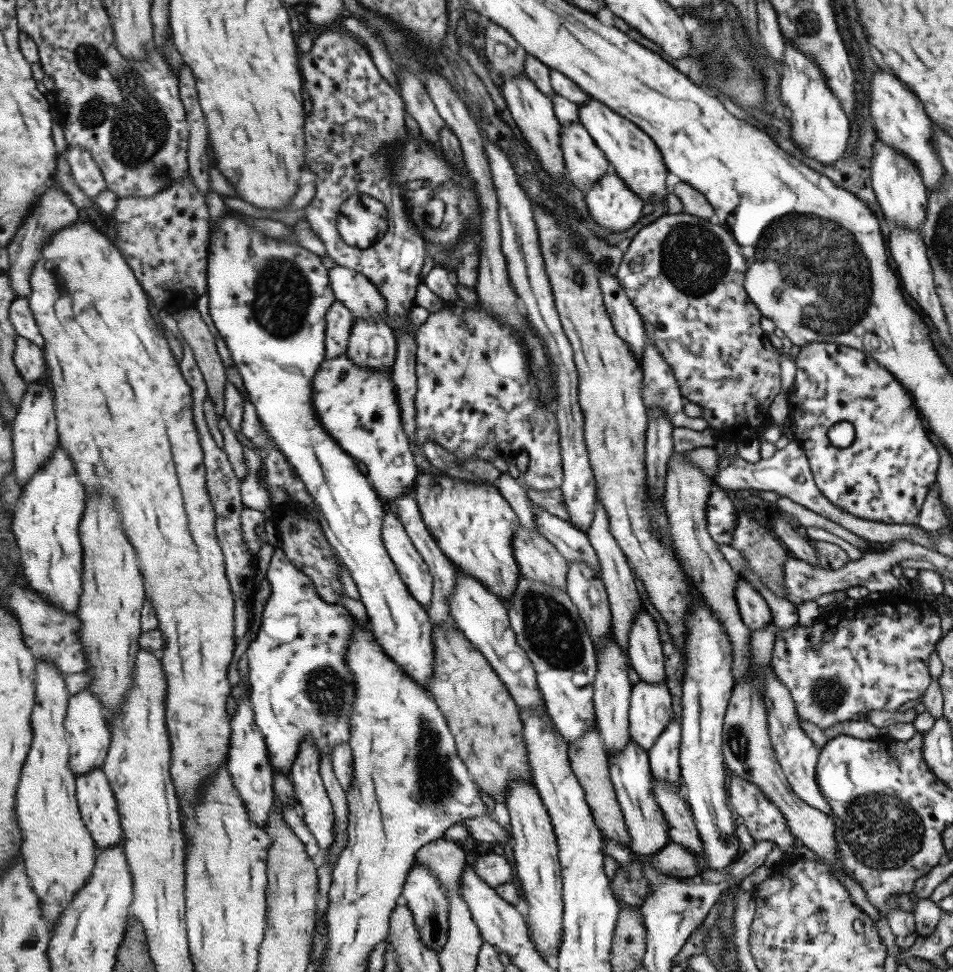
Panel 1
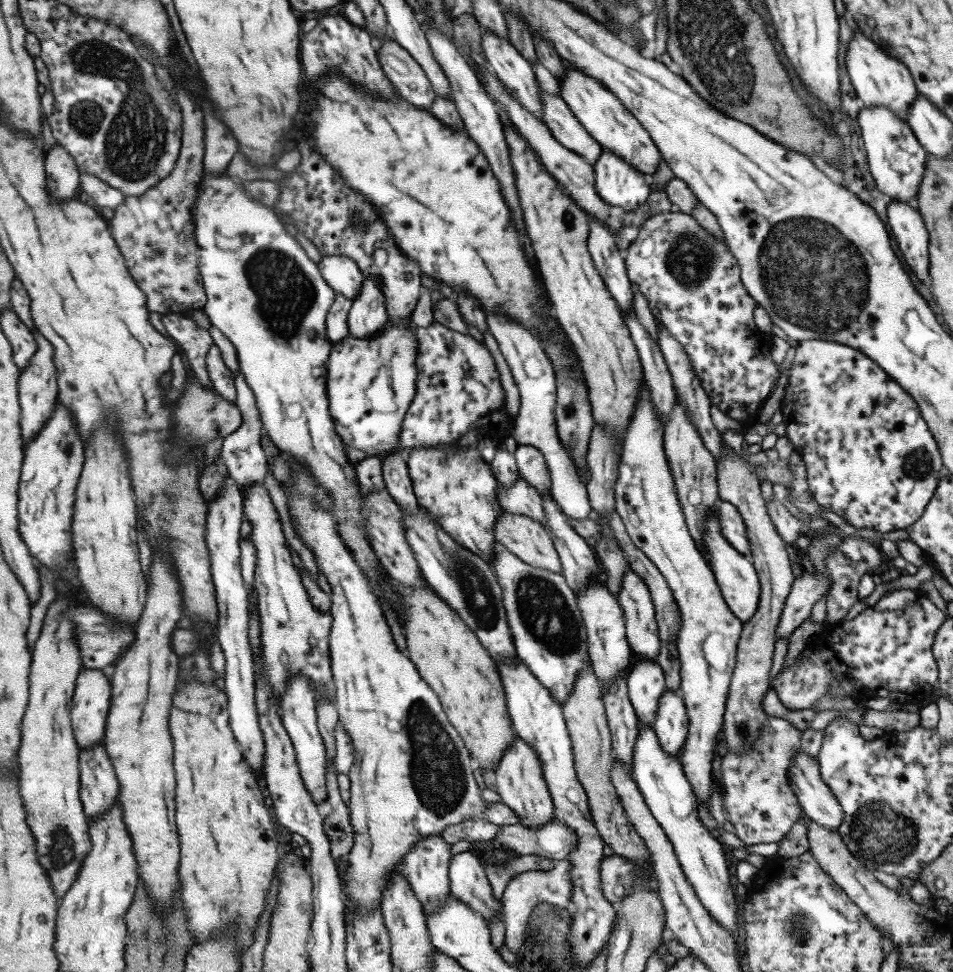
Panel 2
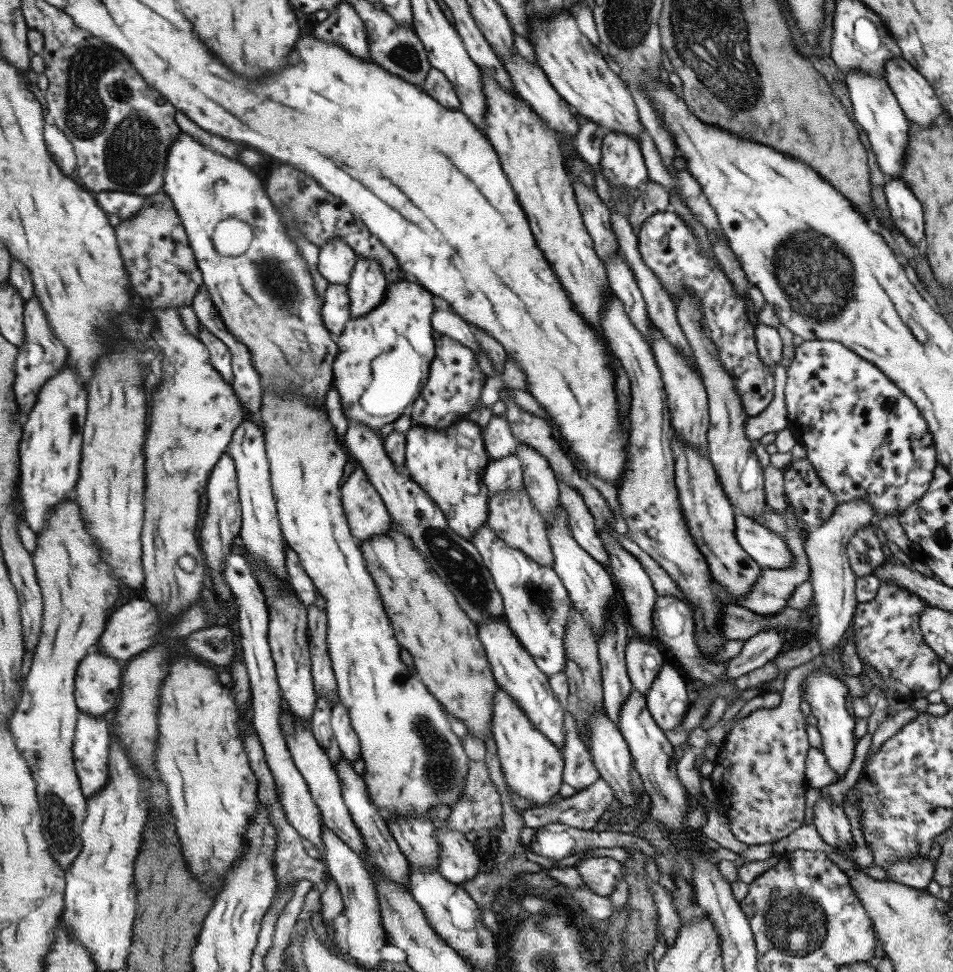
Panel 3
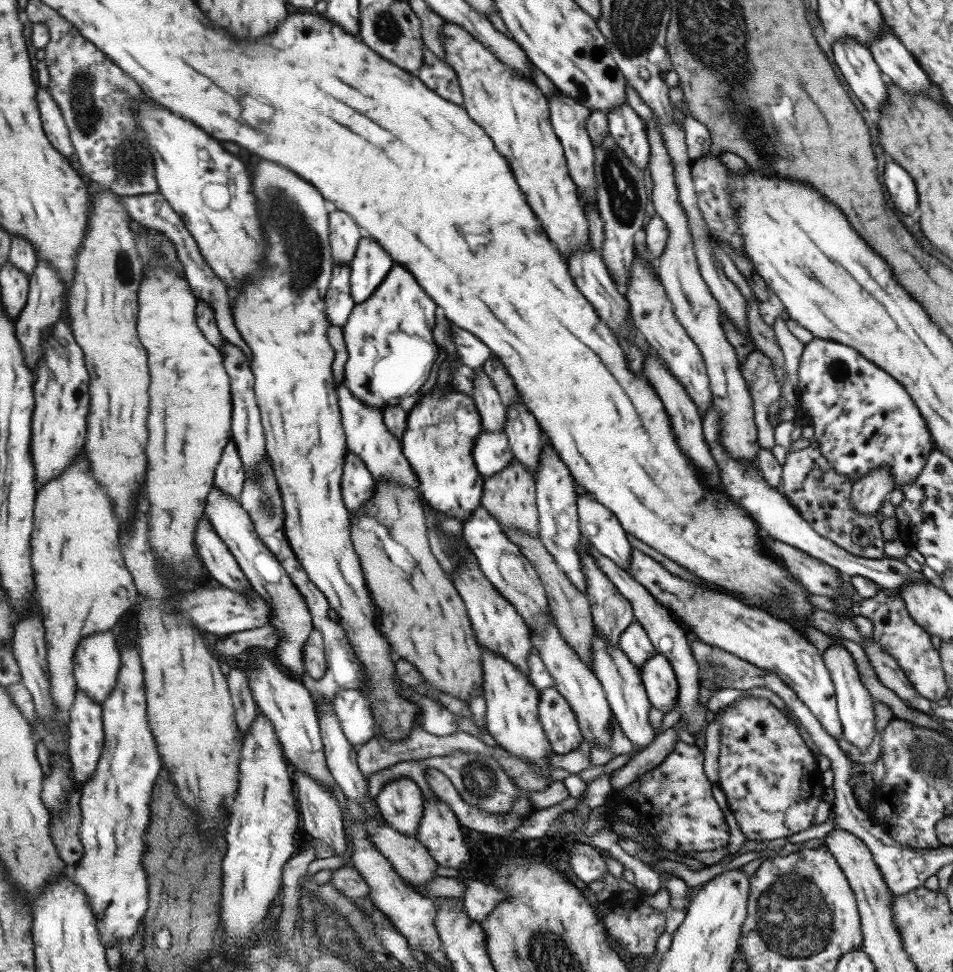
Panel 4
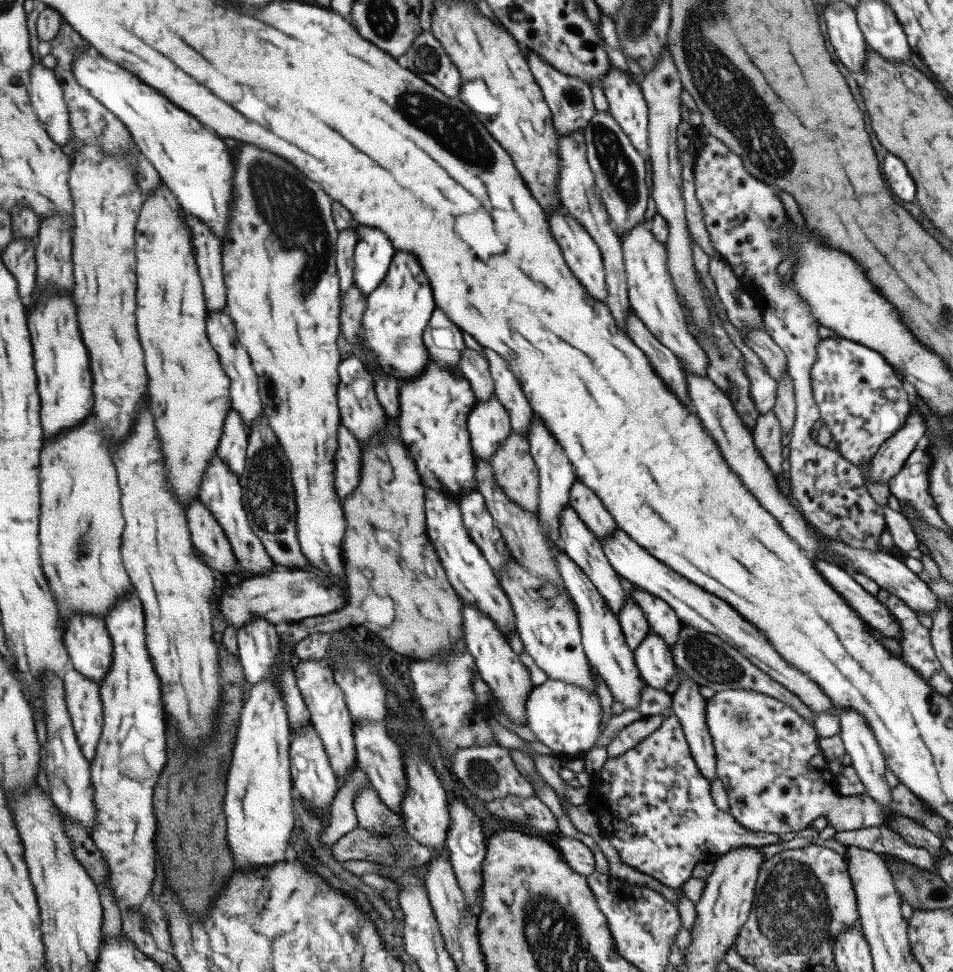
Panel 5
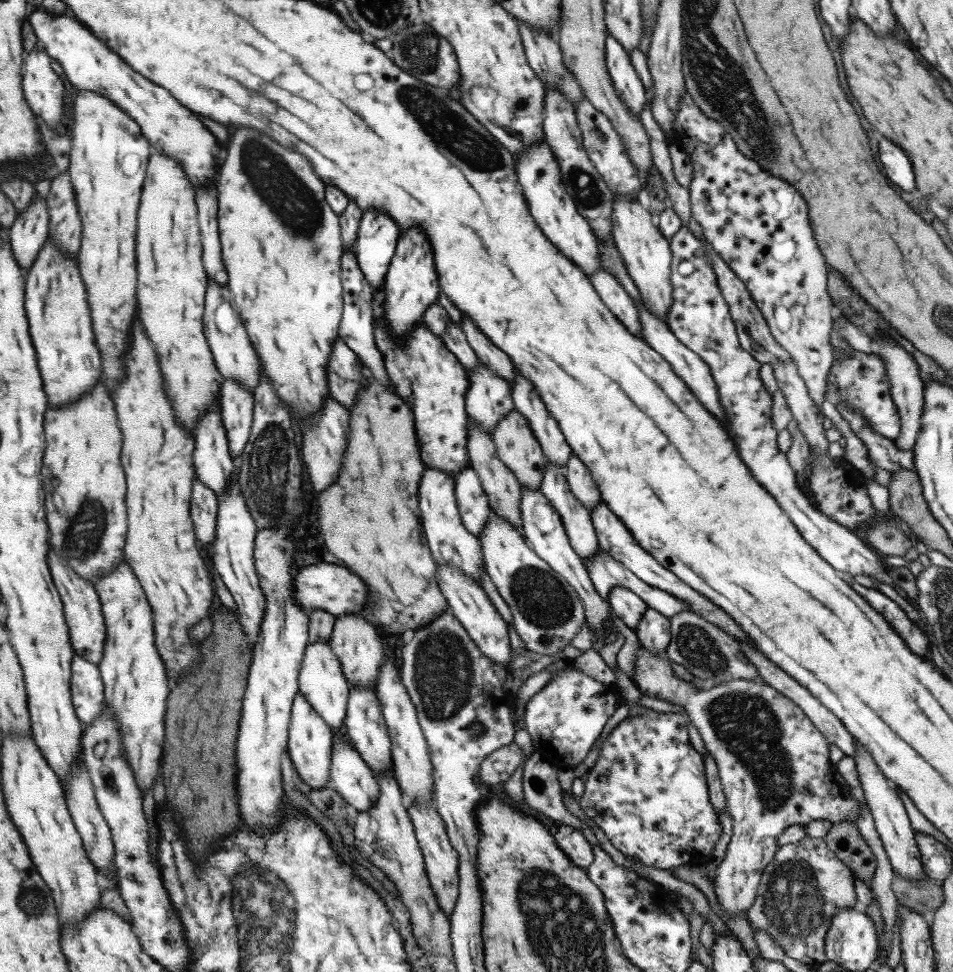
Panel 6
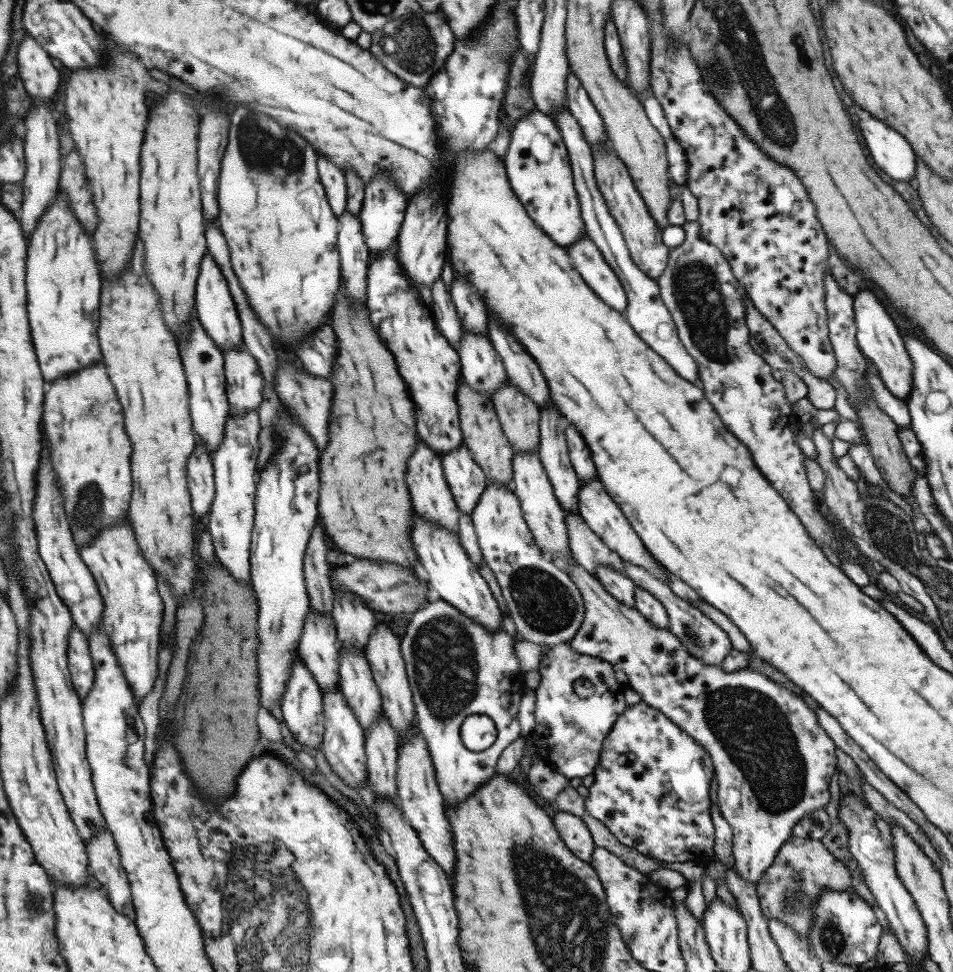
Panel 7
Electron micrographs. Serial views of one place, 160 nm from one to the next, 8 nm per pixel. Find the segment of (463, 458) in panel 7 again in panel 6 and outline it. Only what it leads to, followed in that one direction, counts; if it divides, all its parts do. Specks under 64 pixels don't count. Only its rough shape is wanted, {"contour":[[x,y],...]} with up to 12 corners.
{"contour":[[472,468],[452,478],[464,528],[479,537],[491,511]]}

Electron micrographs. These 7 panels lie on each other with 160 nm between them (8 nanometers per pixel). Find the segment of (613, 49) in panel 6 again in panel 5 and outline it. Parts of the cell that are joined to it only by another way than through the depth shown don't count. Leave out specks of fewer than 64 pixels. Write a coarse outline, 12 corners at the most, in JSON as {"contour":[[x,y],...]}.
{"contour":[[609,63],[600,82],[609,115],[637,152],[646,141],[641,88]]}

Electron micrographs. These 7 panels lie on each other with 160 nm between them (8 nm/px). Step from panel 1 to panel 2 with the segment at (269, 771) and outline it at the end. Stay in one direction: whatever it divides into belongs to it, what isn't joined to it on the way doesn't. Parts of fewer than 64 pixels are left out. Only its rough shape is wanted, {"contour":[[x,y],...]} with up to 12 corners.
{"contour":[[233,477],[209,501],[207,548],[217,638],[226,659],[230,727],[263,779],[266,742],[256,699],[247,529]]}

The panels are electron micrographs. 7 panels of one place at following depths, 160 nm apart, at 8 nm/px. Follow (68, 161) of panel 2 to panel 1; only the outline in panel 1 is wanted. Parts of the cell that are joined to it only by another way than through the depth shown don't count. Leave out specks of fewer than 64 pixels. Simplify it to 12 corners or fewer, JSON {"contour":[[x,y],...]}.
{"contour":[[55,182],[8,246],[17,297],[30,298],[32,274],[52,236],[79,220]]}

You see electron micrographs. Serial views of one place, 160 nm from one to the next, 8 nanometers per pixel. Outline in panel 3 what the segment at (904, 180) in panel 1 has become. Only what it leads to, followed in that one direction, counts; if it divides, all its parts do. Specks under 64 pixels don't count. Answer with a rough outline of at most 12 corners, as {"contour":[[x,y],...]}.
{"contour":[[843,74],[883,176],[900,178],[908,122],[881,77]]}

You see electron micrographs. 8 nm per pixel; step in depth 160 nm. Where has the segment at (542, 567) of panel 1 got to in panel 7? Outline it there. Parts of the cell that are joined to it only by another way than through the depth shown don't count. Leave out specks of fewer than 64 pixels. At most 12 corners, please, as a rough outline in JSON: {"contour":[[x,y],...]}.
{"contour":[[506,379],[492,394],[515,452],[536,452],[538,406]]}

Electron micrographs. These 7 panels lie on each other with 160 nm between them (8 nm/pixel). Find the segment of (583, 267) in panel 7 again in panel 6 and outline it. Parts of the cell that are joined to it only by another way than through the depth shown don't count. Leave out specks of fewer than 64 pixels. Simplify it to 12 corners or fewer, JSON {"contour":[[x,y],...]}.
{"contour":[[600,267],[588,279],[627,332],[643,339],[634,300]]}

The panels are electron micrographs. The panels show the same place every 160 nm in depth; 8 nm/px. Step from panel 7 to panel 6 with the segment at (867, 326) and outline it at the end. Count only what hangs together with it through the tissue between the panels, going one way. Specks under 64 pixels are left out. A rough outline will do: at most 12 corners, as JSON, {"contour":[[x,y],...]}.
{"contour":[[889,337],[873,339],[884,360],[900,429],[892,440],[911,451],[924,385],[913,357]]}

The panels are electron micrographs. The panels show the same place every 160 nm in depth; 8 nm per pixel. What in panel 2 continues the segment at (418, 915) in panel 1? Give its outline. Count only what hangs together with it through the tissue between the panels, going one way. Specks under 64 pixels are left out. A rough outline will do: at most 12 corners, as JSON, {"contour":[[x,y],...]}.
{"contour":[[439,834],[406,854],[402,873],[425,916],[450,894]]}

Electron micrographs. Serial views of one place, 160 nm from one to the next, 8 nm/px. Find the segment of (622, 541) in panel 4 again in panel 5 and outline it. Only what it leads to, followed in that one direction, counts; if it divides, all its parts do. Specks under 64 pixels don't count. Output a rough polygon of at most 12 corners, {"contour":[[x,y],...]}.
{"contour":[[578,478],[568,506],[597,541],[615,531],[612,516]]}

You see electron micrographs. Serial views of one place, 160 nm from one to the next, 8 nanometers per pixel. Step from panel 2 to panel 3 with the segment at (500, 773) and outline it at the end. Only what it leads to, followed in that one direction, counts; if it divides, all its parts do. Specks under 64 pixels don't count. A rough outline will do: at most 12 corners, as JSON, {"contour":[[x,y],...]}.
{"contour":[[498,688],[490,734],[508,788],[559,792],[564,759]]}

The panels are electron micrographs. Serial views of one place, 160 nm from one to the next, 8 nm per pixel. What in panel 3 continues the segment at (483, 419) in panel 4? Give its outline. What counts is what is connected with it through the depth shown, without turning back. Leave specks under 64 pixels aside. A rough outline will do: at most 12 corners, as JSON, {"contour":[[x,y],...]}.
{"contour":[[503,417],[482,429],[488,458],[505,458],[517,442]]}

